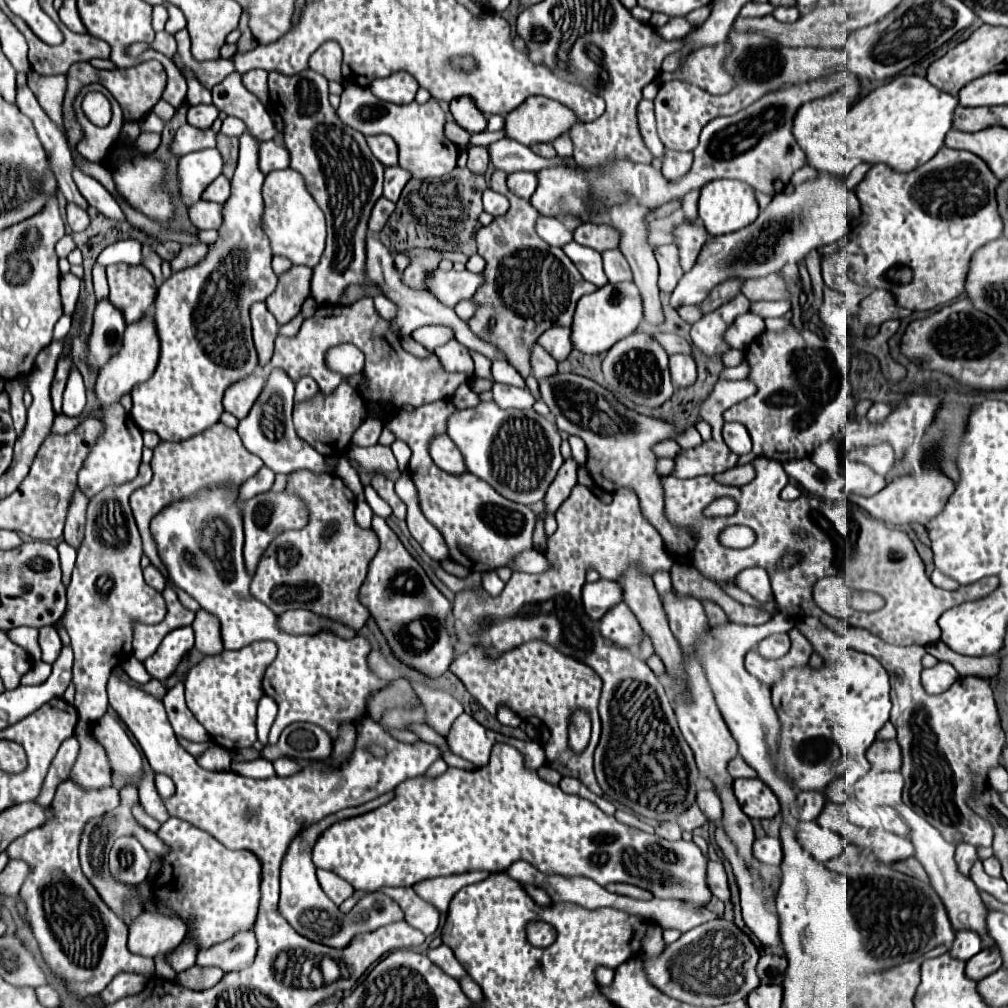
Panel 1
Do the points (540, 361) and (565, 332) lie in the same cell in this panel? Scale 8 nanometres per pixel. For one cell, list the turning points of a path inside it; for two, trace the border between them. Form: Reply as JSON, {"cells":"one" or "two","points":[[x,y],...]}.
{"cells":"two","points":[[537,342],[539,343],[539,345],[541,345],[541,347],[543,347],[543,349],[546,349],[558,362]]}

